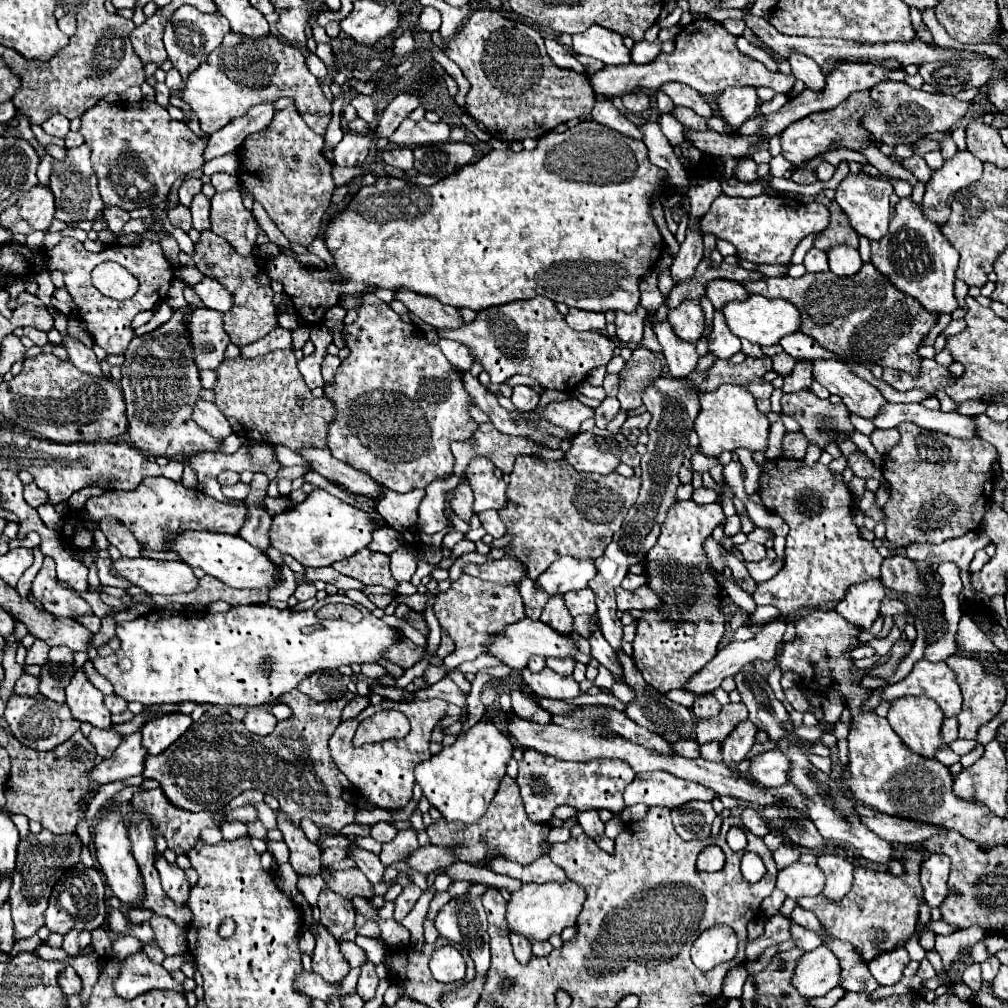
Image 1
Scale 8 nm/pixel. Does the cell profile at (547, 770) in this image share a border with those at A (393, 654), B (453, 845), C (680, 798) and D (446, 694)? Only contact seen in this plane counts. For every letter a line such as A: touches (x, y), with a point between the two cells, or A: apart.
A: apart
B: touches (524, 805)
C: touches (625, 788)
D: apart

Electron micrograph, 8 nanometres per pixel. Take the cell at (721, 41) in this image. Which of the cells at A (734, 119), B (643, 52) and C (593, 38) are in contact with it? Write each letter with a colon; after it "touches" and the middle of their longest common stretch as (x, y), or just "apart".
A: touches (736, 85)
B: touches (647, 63)
C: touches (618, 65)

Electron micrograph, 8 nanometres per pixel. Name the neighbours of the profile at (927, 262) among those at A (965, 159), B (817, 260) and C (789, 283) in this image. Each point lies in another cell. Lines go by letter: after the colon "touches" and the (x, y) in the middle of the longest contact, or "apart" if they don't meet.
A: touches (928, 217)
B: apart
C: touches (901, 291)

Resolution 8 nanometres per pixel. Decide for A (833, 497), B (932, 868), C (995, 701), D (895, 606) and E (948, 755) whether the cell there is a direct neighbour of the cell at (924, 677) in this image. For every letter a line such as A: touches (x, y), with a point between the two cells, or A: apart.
A: apart
B: apart
C: touches (958, 684)
D: apart
E: apart

